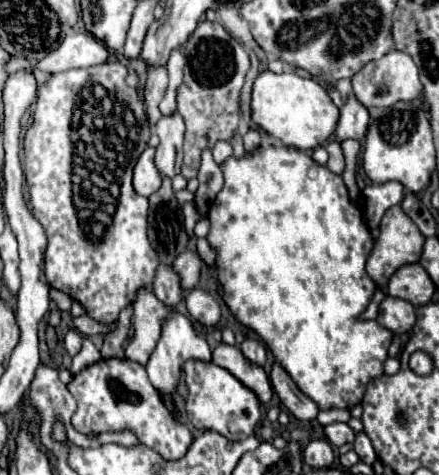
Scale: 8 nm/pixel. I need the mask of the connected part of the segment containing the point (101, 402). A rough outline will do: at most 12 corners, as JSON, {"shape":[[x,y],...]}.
{"shape":[[101,359],[73,375],[81,433],[131,429],[165,459],[191,431],[145,367]]}

